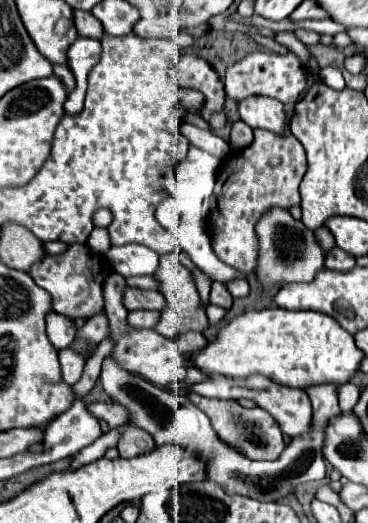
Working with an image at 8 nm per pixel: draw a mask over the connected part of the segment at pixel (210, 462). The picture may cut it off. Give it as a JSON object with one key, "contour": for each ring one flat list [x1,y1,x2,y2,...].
{"contour":[[107,356,103,360,99,380,103,384,103,390,111,396,111,400,117,402,119,406,127,408,129,420,125,424,105,432,99,440,95,440,93,444,89,444,89,446,81,448,77,454,73,454,71,456,71,466,69,466,73,470,103,458,103,454,109,448,115,448,119,444,119,438,123,436,121,432,123,432,125,426,137,426,137,428,145,430,147,434,151,434,151,438,155,440,157,446,177,444,177,446,189,450,195,458,199,458,205,464,207,478,221,484,227,494,239,494,239,496,255,498,259,502,277,502,277,500,285,498,287,494,295,492,295,488,299,484,325,478,325,458,323,458,325,428,329,426,331,418,341,414,341,408,337,404,335,386,319,384,319,386,307,388,307,394,309,394,311,404,313,404,313,420,311,420,311,426,305,432,305,436,293,438,279,460,255,462,255,460,249,460,249,458,241,456,239,452,229,448,223,440,219,440,219,436,211,428,211,422,209,422,207,414,201,412,195,404,191,404,189,398,173,394,173,390,151,384,143,376,125,370,113,356]]}

